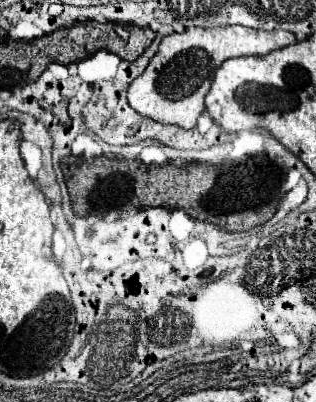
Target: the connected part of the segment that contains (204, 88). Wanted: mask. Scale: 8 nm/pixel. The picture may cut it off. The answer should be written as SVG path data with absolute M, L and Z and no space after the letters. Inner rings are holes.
M246 26L186 28L180 34L164 36L146 70L130 84L128 102L138 114L160 124L194 128L198 116L206 110L206 92L210 90L214 74L224 60L238 56L262 56L294 42L298 42L296 36L286 30L264 32Z

